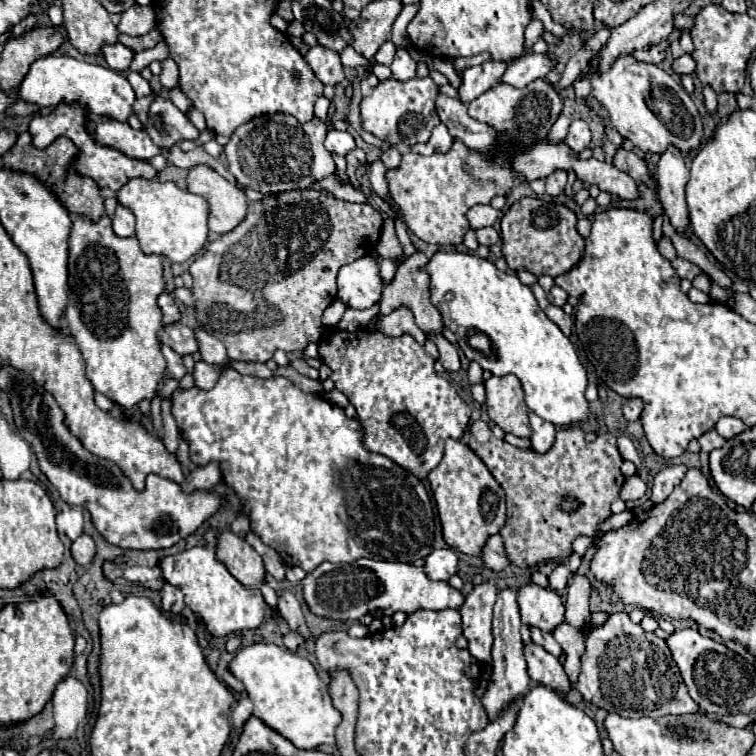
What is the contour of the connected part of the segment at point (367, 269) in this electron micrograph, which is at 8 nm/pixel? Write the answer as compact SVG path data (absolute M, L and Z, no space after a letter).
M363 255L339 269L337 297L353 309L373 307L383 293L383 279L379 275L379 261L373 255Z

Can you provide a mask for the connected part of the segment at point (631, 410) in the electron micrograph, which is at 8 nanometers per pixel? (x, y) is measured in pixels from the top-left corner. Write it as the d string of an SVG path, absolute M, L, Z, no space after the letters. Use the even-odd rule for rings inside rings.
M631 397L631 399L627 399L627 403L623 405L623 415L625 415L627 421L639 419L641 411L643 411L643 401L641 401L639 397Z

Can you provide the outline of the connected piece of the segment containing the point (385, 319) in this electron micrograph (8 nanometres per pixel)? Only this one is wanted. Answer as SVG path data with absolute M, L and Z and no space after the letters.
M397 307L391 315L375 316L371 320L379 331L383 331L387 337L401 337L403 333L411 335L419 345L425 343L425 333L415 325L413 313L409 307Z

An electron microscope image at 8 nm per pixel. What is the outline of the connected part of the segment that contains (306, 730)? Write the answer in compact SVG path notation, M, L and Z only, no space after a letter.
M255 643L241 649L231 665L231 673L243 681L257 715L265 725L289 739L297 749L315 749L323 743L335 745L335 729L341 713L333 707L329 687L319 679L309 659L291 653L285 647Z

